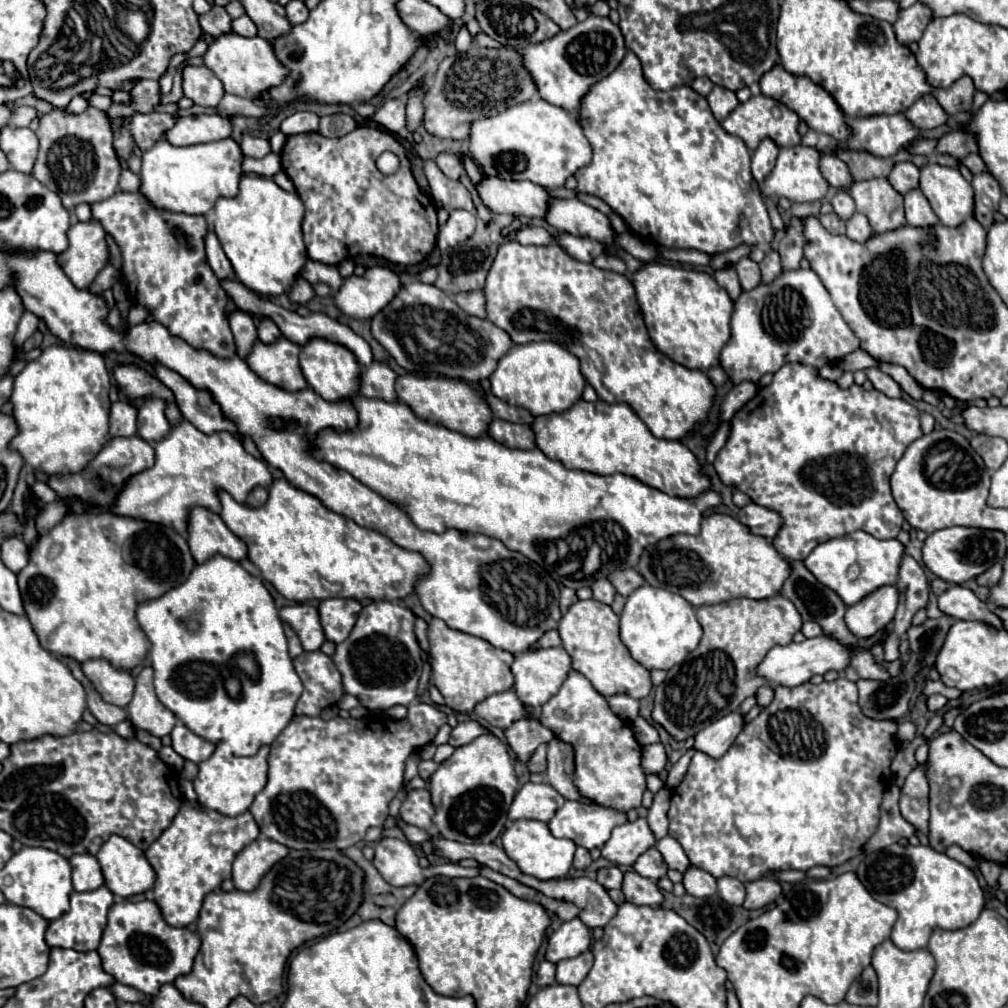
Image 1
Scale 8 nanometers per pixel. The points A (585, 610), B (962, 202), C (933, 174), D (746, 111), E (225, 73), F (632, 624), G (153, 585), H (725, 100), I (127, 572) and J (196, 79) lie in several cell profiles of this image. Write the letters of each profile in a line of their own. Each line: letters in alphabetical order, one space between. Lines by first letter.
A
B C
D
E
F
G I
H
J

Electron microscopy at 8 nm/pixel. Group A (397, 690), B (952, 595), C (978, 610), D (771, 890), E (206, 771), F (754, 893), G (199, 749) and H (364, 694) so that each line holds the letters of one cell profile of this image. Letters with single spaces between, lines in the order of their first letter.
A H
B C
D F
E
G

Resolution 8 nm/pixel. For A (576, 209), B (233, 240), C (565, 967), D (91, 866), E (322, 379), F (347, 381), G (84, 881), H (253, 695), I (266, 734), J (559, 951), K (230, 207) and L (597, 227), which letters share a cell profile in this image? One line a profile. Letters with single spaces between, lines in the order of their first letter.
A L
B K
C
D G
E F
H I
J

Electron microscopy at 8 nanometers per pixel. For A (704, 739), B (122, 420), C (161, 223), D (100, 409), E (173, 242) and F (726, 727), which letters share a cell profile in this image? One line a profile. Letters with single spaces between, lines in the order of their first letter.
A F
B
C E
D

